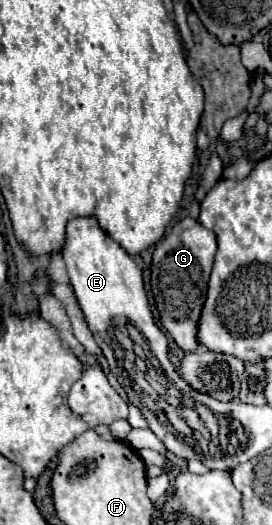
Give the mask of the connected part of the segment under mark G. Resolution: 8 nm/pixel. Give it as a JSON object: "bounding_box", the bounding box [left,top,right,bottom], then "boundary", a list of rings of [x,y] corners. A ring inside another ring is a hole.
{"bounding_box":[151,219,217,351],"boundary":[[[181,219],[169,235],[165,235],[153,251],[151,263],[151,293],[155,307],[159,311],[159,321],[163,331],[175,341],[183,351],[195,351],[201,347],[197,337],[199,317],[207,297],[207,283],[213,267],[213,257],[217,251],[217,239],[213,231],[201,227],[195,219]]]}

